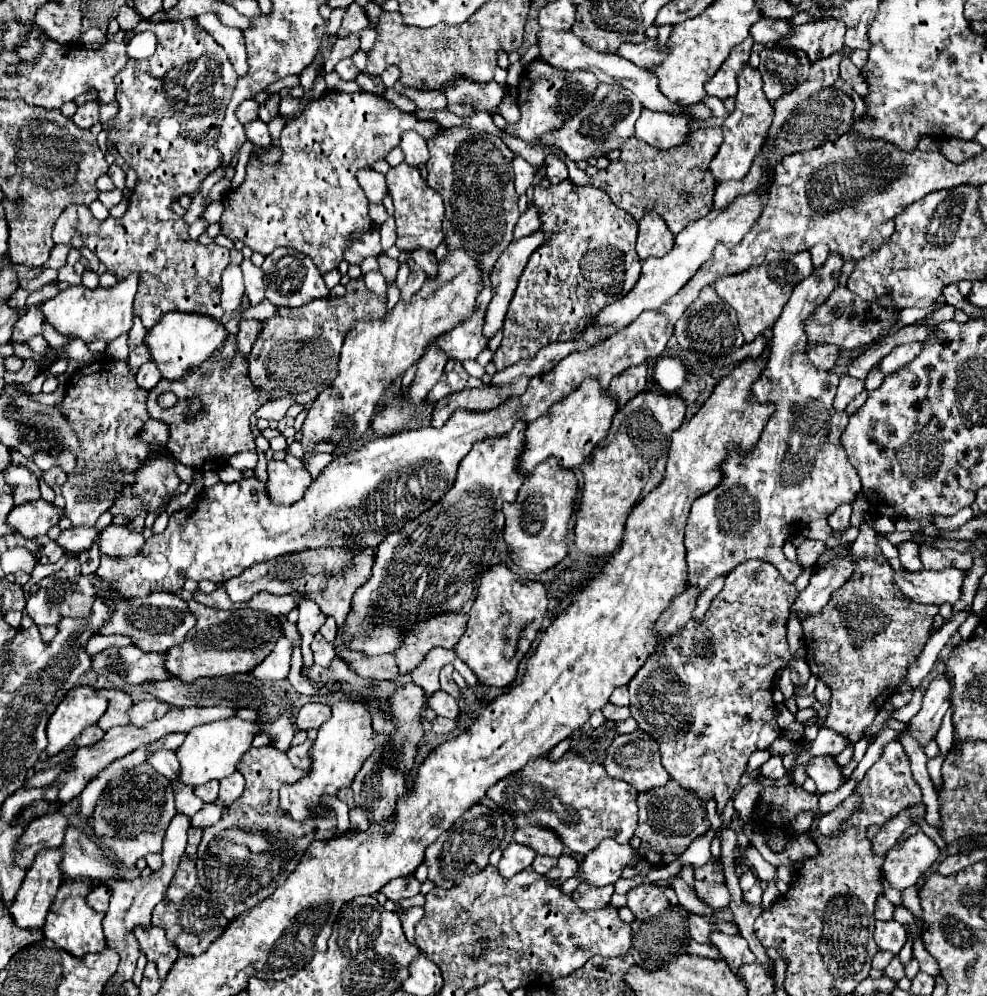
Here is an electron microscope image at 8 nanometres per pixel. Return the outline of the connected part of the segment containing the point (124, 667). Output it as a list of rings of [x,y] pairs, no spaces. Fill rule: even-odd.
[[[124,646],[124,648],[108,648],[92,656],[92,668],[116,688],[124,688],[124,686],[140,686],[142,682],[150,682],[150,680],[166,680],[166,676],[170,674],[166,674],[166,666],[162,664],[162,660],[164,654],[142,652],[138,646]]]

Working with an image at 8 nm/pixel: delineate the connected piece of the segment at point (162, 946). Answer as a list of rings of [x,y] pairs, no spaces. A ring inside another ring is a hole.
[[[148,928],[136,930],[136,938],[140,942],[142,952],[146,954],[148,962],[154,962],[158,968],[158,976],[162,976],[162,980],[166,978],[166,974],[170,972],[172,964],[176,962],[176,958],[180,956],[178,948],[174,948],[174,944],[170,944],[170,940],[166,940],[166,930],[164,928]]]

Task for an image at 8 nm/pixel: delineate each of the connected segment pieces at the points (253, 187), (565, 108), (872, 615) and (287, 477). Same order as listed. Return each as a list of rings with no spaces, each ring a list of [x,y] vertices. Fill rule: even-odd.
[[[326,92],[326,98],[314,100],[306,112],[288,122],[282,130],[282,160],[278,164],[262,164],[258,156],[250,156],[246,168],[246,180],[232,192],[224,196],[224,214],[220,220],[222,234],[230,240],[242,240],[254,252],[268,256],[276,246],[296,248],[308,254],[322,274],[334,270],[342,262],[342,252],[356,232],[366,232],[370,228],[368,198],[356,182],[356,172],[360,168],[370,168],[376,160],[384,158],[402,140],[402,132],[416,130],[426,140],[434,138],[442,128],[434,120],[420,120],[414,114],[400,112],[392,102],[376,98],[372,94],[344,94]]]
[[[534,60],[520,76],[518,106],[520,106],[522,118],[518,124],[508,124],[506,132],[528,142],[530,146],[536,146],[538,136],[560,128],[568,118],[572,118],[576,112],[580,112],[586,106],[590,94],[594,94],[596,86],[598,86],[598,80],[594,80],[594,76],[590,76],[590,72],[580,72],[580,70],[562,72],[540,60]]]
[[[866,522],[860,524],[860,536],[852,546],[852,554],[856,572],[844,586],[832,592],[830,602],[826,604],[826,608],[822,608],[822,612],[806,616],[806,620],[802,620],[802,628],[810,674],[822,680],[832,692],[832,708],[828,712],[824,726],[840,734],[846,734],[850,742],[858,742],[862,732],[872,724],[878,710],[892,698],[898,684],[904,680],[908,664],[912,664],[918,658],[924,644],[928,642],[928,632],[932,628],[938,606],[908,602],[898,592],[898,588],[894,588],[894,570],[890,568],[890,564],[882,556],[880,546],[876,544],[876,532]]]
[[[284,460],[268,462],[268,494],[274,504],[294,504],[302,498],[304,490],[312,484],[308,470],[292,470]]]

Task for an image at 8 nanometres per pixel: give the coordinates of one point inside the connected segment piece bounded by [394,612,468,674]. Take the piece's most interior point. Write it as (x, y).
(444, 631)

